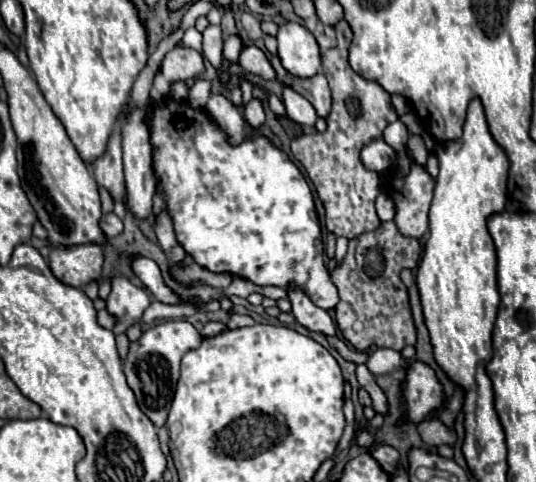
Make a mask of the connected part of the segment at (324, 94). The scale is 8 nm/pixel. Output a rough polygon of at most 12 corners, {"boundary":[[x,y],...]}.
{"boundary":[[323,73],[289,79],[289,85],[311,101],[317,115],[331,113],[331,91]]}

